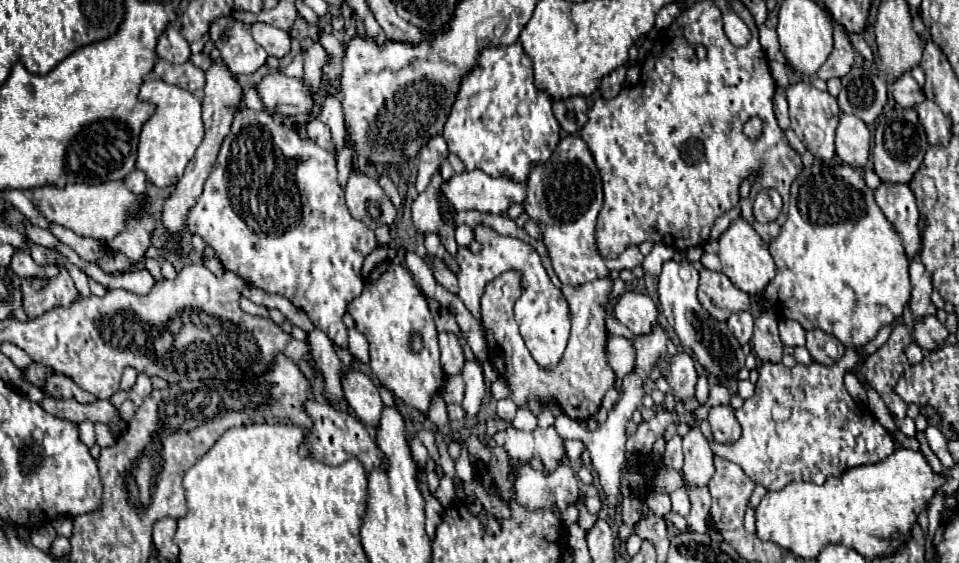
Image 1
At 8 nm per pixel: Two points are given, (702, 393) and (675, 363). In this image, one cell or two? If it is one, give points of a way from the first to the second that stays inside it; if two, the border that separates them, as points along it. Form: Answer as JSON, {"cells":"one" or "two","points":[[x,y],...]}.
{"cells":"two","points":[[695,396],[697,375],[699,372]]}

